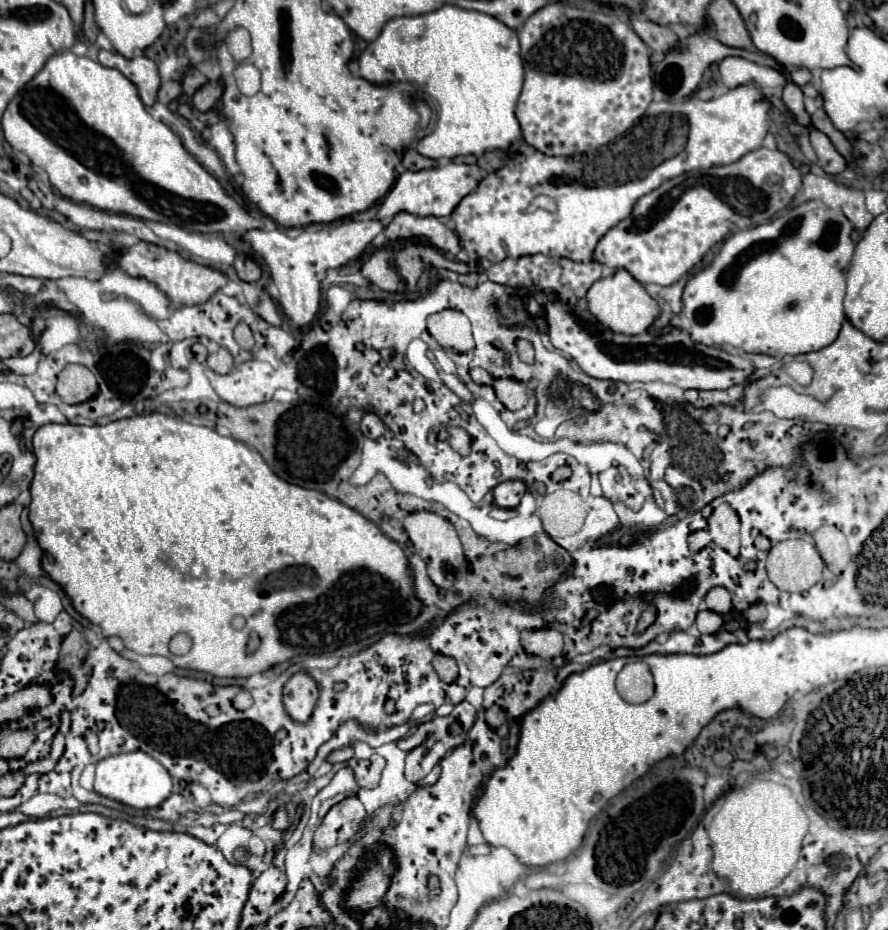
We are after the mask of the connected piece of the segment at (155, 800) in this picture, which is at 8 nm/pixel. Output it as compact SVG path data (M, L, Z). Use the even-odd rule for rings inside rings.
M136 750L136 752L108 756L108 758L100 760L96 764L94 792L98 792L100 796L106 796L106 798L112 798L116 802L122 802L126 806L138 808L138 810L156 808L172 794L172 776L152 756Z

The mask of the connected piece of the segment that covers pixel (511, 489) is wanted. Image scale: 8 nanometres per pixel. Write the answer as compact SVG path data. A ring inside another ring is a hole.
M508 480L494 488L494 506L512 510L518 506L520 496L526 492L526 484L520 480Z

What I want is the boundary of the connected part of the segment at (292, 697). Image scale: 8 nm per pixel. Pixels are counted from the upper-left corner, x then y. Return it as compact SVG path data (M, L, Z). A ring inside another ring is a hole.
M306 672L294 674L284 686L284 706L292 720L306 722L318 700L318 686Z

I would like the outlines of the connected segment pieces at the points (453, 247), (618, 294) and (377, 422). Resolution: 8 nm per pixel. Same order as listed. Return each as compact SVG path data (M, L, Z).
M400 212L392 224L384 229L388 242L394 240L408 240L408 238L422 238L428 240L432 246L446 254L458 254L460 252L460 238L454 230L446 228L436 218L420 218L406 212Z
M616 270L612 276L594 282L586 294L586 306L598 322L616 334L642 334L660 314L660 304L626 270Z
M366 412L364 418L362 418L362 424L360 424L360 430L362 430L364 436L368 436L372 440L378 440L380 436L384 436L386 426L382 424L382 420L374 412Z

